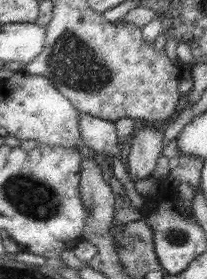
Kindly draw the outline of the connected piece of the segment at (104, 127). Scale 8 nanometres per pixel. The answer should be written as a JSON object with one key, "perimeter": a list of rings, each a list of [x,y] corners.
{"perimeter":[[[86,113],[79,116],[82,143],[94,153],[116,155],[120,147],[117,145],[117,131],[114,122],[92,117]]]}

